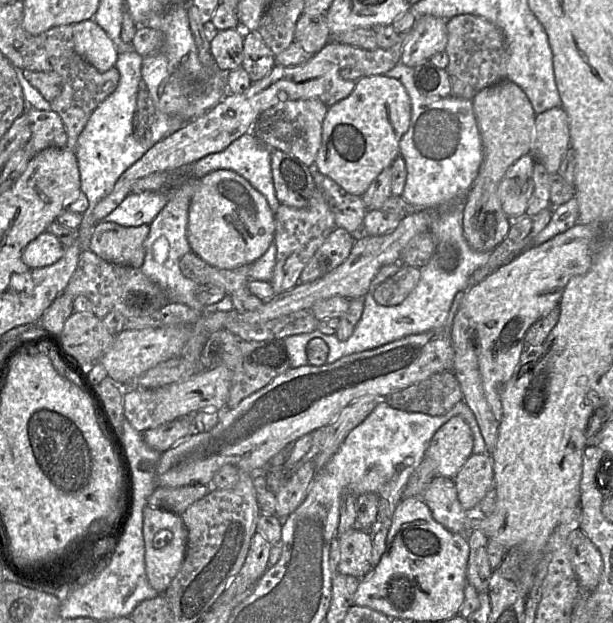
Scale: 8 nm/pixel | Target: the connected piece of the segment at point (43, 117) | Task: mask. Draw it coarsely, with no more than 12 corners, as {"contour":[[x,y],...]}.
{"contour":[[28,107],[31,156],[67,147],[67,133],[56,112]]}

